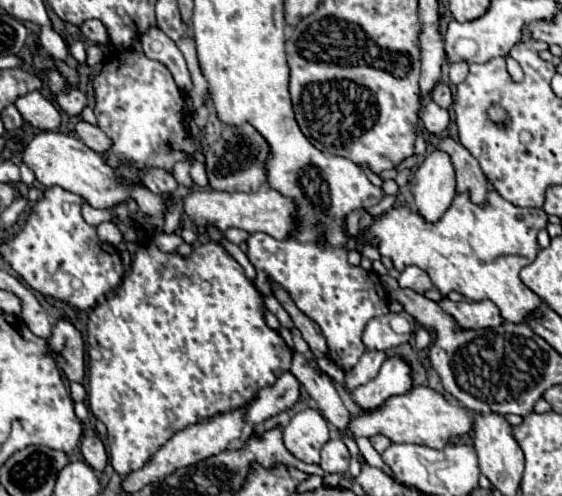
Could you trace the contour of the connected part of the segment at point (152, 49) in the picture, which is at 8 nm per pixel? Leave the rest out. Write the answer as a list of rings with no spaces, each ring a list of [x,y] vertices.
[[[151,28],[147,34],[143,34],[141,44],[143,44],[143,52],[151,60],[157,60],[169,68],[177,86],[183,92],[191,92],[193,82],[191,82],[191,74],[187,70],[185,58],[181,54],[181,50],[175,46],[175,42],[165,32],[161,32],[159,28]]]

